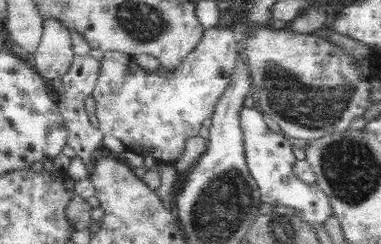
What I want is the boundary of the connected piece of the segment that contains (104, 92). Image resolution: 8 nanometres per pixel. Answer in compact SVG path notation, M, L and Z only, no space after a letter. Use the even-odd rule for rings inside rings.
M215 26L205 30L197 48L173 69L158 68L151 73L143 70L137 60L126 52L103 51L102 73L92 97L96 105L96 118L105 136L110 135L122 142L126 150L148 160L171 165L181 158L185 140L197 136L203 120L214 114L215 103L221 98L234 72L236 42L240 34L236 28Z

